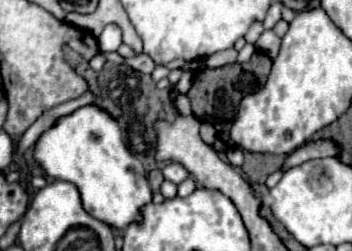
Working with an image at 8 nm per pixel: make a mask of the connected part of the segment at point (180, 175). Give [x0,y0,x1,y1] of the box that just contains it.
[163,163,189,185]

